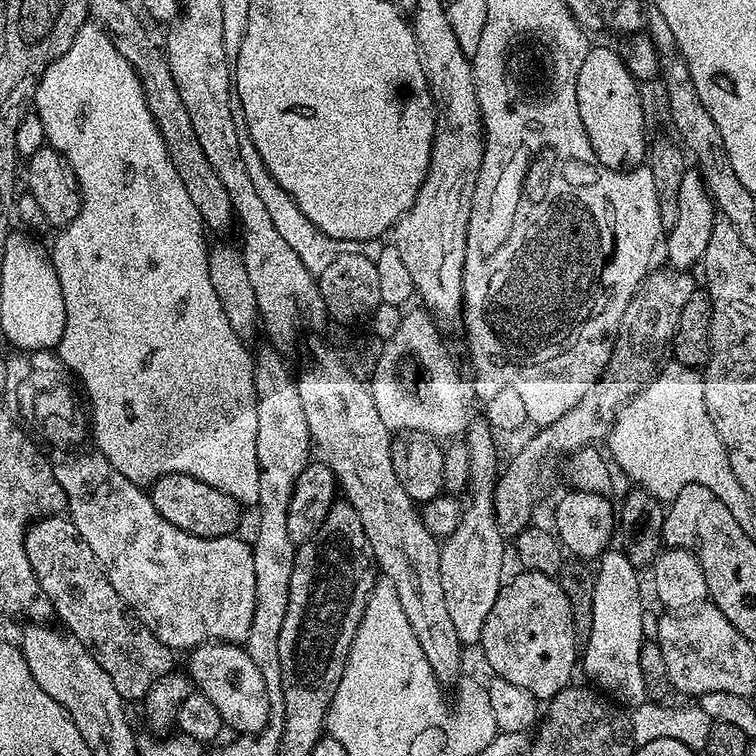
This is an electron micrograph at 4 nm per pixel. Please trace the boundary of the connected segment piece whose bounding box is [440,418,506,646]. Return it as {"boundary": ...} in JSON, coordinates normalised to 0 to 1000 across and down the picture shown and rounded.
{"boundary":[[[626,553],[619,557],[619,566],[611,574],[611,586],[622,595],[622,632],[616,647],[619,667],[612,668],[606,701],[595,706],[582,722],[582,753],[585,754],[585,782],[590,786],[590,803],[595,811],[595,819],[601,827],[601,835],[606,839],[610,853],[634,853],[638,828],[643,828],[643,817],[648,806],[653,803],[653,791],[659,791],[661,779],[668,771],[667,762],[667,720],[669,710],[659,701],[659,690],[653,680],[653,651],[659,634],[659,614],[656,619],[656,582],[657,573],[651,570],[646,557],[640,553]]]}

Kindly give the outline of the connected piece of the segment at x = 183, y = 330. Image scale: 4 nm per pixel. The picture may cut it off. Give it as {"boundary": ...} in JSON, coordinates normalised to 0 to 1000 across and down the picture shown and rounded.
{"boundary":[[[114,29],[103,40],[101,49],[119,53],[122,61],[122,82],[124,82],[124,138],[127,138],[127,159],[106,159],[106,169],[95,169],[95,180],[85,180],[85,169],[63,167],[60,172],[62,194],[77,198],[95,218],[101,237],[106,239],[106,276],[103,288],[86,302],[78,303],[75,315],[66,323],[66,337],[71,347],[71,357],[77,362],[77,373],[82,376],[82,394],[87,402],[87,434],[82,437],[82,447],[77,462],[77,476],[86,481],[103,501],[111,507],[114,534],[119,541],[119,571],[127,577],[126,591],[143,607],[146,616],[156,622],[167,632],[187,643],[200,642],[202,635],[231,624],[250,624],[257,632],[276,640],[279,646],[304,653],[319,669],[339,667],[344,649],[344,618],[339,586],[341,585],[341,537],[336,521],[336,471],[327,466],[324,451],[304,437],[304,426],[294,410],[294,399],[288,399],[288,389],[283,389],[283,378],[278,378],[278,357],[275,356],[275,329],[270,323],[272,303],[262,278],[257,278],[257,267],[251,267],[251,257],[246,257],[246,246],[241,246],[241,235],[230,225],[225,214],[225,204],[220,204],[220,193],[214,188],[214,177],[209,177],[209,167],[193,140],[193,130],[188,124],[188,114],[183,98],[156,71],[151,56],[126,29]]]}

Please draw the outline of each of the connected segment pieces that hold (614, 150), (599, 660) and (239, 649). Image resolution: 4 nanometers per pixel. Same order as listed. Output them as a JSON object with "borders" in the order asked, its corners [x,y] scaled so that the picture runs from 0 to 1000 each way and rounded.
{"borders":[[[[779,62],[775,82],[770,82],[770,93],[762,95],[762,134],[765,151],[770,151],[770,167],[775,172],[775,183],[788,205],[788,214],[799,222],[813,228],[835,228],[848,221],[854,212],[854,185],[852,190],[852,143],[847,139],[844,107],[835,93],[825,86],[819,67],[811,63]]],[[[817,725],[800,729],[791,738],[788,754],[783,787],[786,816],[780,844],[772,849],[770,860],[770,884],[795,914],[804,918],[815,915],[813,925],[821,933],[840,937],[857,926],[853,893],[848,889],[847,878],[853,806],[844,780],[845,755]]],[[[276,849],[265,852],[247,864],[246,888],[254,896],[258,914],[272,918],[283,934],[288,934],[288,944],[294,944],[298,964],[324,974],[336,974],[354,959],[357,950],[357,918],[352,918],[352,902],[347,902],[347,892],[341,881],[336,881],[336,870],[331,870],[327,856],[300,849]]]]}

